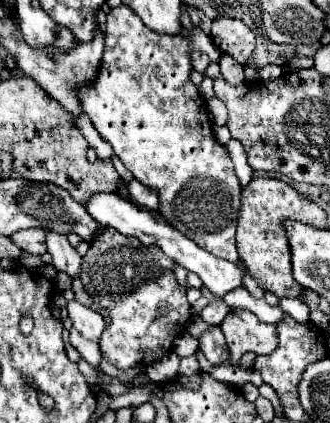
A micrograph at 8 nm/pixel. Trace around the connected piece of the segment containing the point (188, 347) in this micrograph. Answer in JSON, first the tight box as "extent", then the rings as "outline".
{"extent":[173,333,199,357],"outline":[[[185,333],[185,335],[181,335],[181,337],[175,341],[173,351],[175,351],[179,357],[189,357],[189,355],[193,355],[193,353],[197,351],[197,347],[199,347],[199,341],[197,341],[195,337],[191,337],[189,333]]]}

